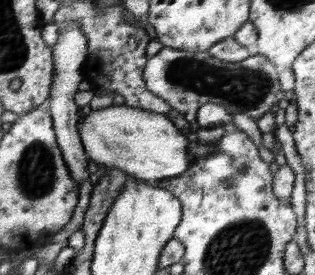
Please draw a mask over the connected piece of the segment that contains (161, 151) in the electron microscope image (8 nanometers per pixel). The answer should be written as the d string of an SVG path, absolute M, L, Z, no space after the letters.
M118 101L102 110L91 110L88 115L81 117L77 127L83 149L90 161L122 170L134 179L155 183L159 179L168 179L182 175L190 168L190 160L188 160L188 152L186 152L188 140L180 134L180 130L166 118L166 115L141 108L129 107Z

